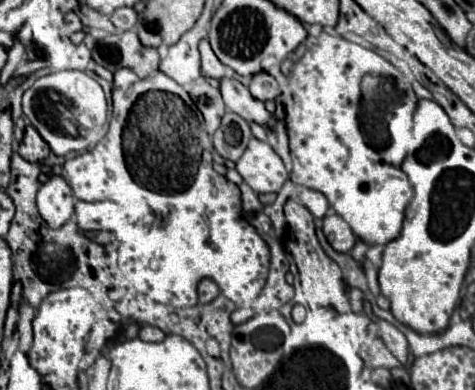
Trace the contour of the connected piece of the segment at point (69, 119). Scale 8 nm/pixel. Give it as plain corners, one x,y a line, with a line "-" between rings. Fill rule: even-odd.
63,70
41,76
23,94
23,114
57,156
79,152
99,142
107,128
107,100
99,82
81,70

